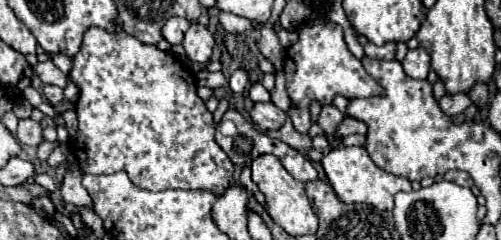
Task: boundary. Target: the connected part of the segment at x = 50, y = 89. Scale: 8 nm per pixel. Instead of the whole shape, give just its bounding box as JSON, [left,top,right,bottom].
[42,85,64,107]

